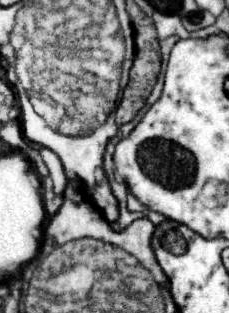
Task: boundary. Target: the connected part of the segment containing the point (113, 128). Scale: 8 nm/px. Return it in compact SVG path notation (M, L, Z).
M17 90L17 100L19 100L19 108L21 108L21 128L23 128L23 134L27 140L39 144L39 146L47 146L51 148L53 152L57 152L59 160L63 162L63 168L65 168L65 174L67 174L67 180L81 180L83 182L83 192L87 194L85 198L95 202L95 208L103 214L103 218L113 224L117 222L119 218L119 210L117 210L117 200L109 188L109 182L107 182L107 176L103 172L103 152L105 152L105 146L107 146L107 140L111 136L115 136L117 132L117 124L113 122L113 116L109 116L109 120L99 126L93 134L89 136L83 136L83 138L73 138L73 136L65 136L65 134L59 134L55 132L53 128L49 128L45 124L45 120L33 110L29 98L27 98L27 92L25 90Z

